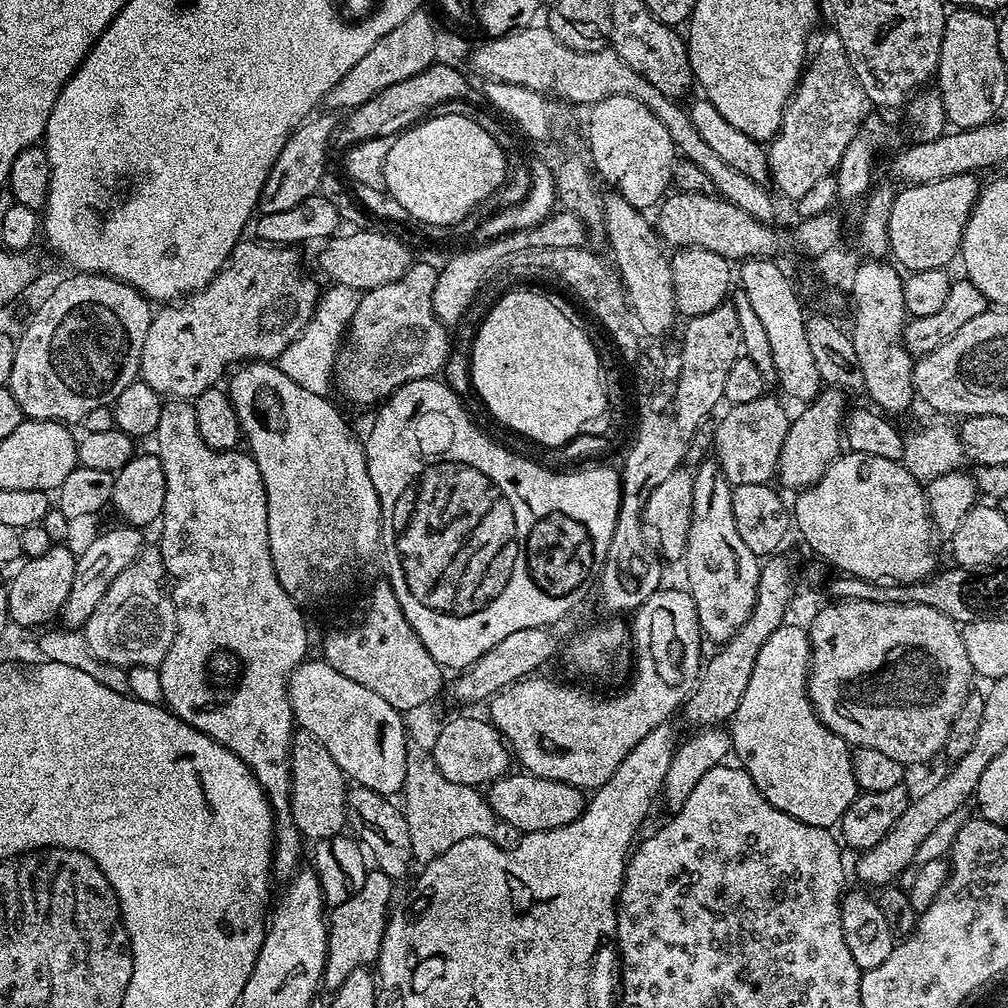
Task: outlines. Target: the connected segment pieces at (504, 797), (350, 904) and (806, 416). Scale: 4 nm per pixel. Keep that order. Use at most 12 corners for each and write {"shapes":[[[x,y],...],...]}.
{"shapes":[[[523,770],[491,781],[497,821],[523,834],[583,814],[575,785]],[[369,871],[330,912],[323,987],[375,965],[393,877]],[[845,393],[807,401],[782,442],[778,480],[803,490],[842,455]]]}

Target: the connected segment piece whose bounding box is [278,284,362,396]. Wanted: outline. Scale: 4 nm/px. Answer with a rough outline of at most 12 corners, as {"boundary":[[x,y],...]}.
{"boundary":[[323,289],[310,322],[278,357],[286,378],[329,395],[361,289]]}

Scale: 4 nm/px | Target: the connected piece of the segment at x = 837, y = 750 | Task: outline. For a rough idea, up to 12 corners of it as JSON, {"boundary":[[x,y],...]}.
{"boundary":[[766,638],[732,752],[778,810],[835,829],[853,749],[808,696],[812,639]]}

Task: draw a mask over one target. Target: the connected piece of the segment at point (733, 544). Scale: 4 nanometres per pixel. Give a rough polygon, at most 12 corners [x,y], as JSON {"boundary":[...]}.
{"boundary":[[714,458],[694,472],[682,557],[700,631],[738,634],[761,557],[742,542],[733,485]]}

